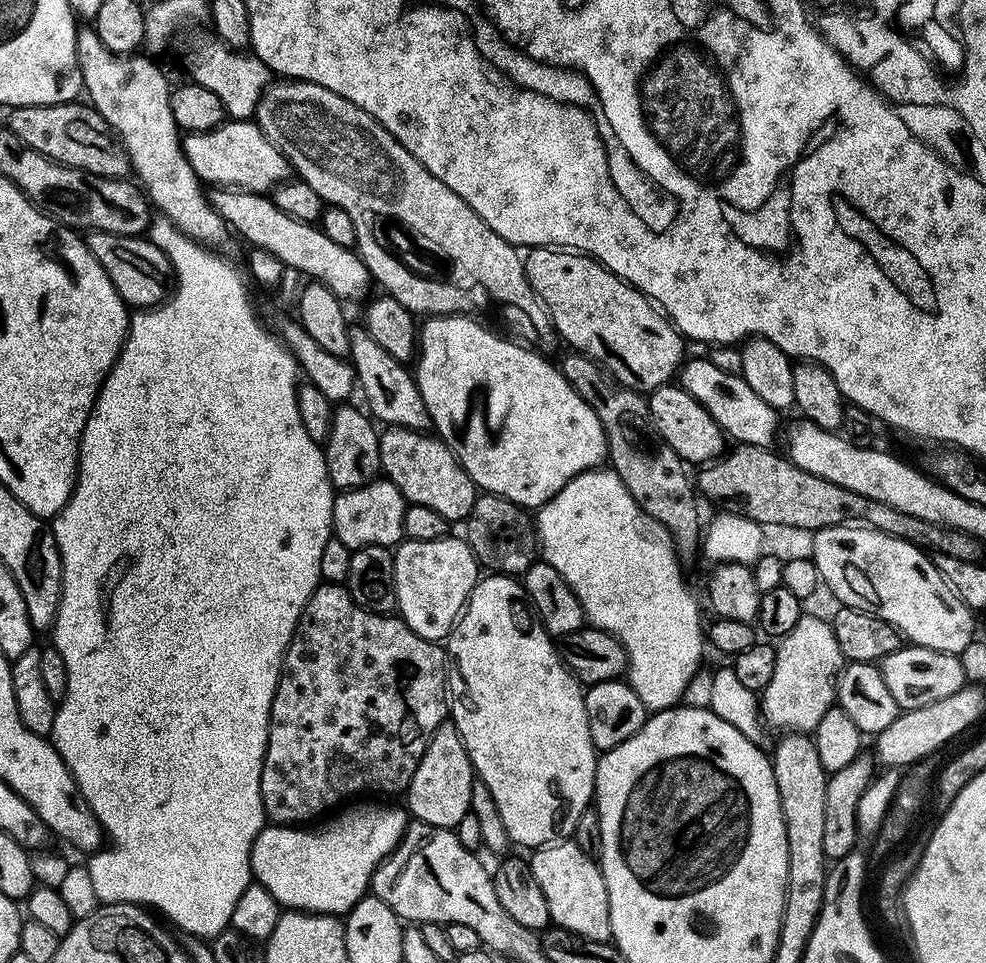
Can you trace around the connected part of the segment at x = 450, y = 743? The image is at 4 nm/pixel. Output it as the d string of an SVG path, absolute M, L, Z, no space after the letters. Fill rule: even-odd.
M445 722L434 730L422 758L418 762L418 770L414 770L414 778L408 783L406 808L416 820L426 822L430 826L455 829L462 818L470 814L470 790L474 779L474 769L470 762L470 754L458 734L455 724Z

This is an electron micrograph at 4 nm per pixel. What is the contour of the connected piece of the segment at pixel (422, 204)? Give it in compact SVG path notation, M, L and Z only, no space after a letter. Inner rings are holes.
M292 80L269 83L260 96L254 113L254 121L262 134L274 144L290 163L295 175L308 183L331 207L346 211L354 222L356 243L354 251L366 266L373 281L380 284L379 291L395 302L400 302L410 313L420 318L430 316L455 316L464 314L468 309L468 292L451 284L448 280L431 280L428 276L419 276L408 264L403 264L390 249L372 233L370 225L376 216L397 220L405 224L416 236L421 236L428 244L433 244L446 259L452 260L452 272L460 280L489 292L500 304L508 308L517 308L520 312L532 316L532 324L542 339L553 339L552 321L542 311L541 301L532 291L532 283L524 269L525 257L519 256L517 245L503 240L472 207L462 199L446 182L442 182L414 154L410 154L395 136L390 135L369 112L362 110L354 102L342 98L337 92L312 84L309 80Z

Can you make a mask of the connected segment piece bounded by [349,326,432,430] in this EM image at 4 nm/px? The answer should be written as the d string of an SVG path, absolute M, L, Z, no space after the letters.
M353 327L349 331L349 338L352 371L356 374L359 391L364 391L364 400L368 403L366 408L373 421L394 428L431 429L432 419L422 402L415 375L409 369L407 372L404 369L407 367L401 361L391 357L382 346L378 346L365 327Z

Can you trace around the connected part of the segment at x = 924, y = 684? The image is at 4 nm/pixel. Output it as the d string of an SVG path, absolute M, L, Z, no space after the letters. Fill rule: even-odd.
M901 646L880 660L878 667L900 710L924 707L947 698L950 694L957 694L966 687L960 657L951 652Z

